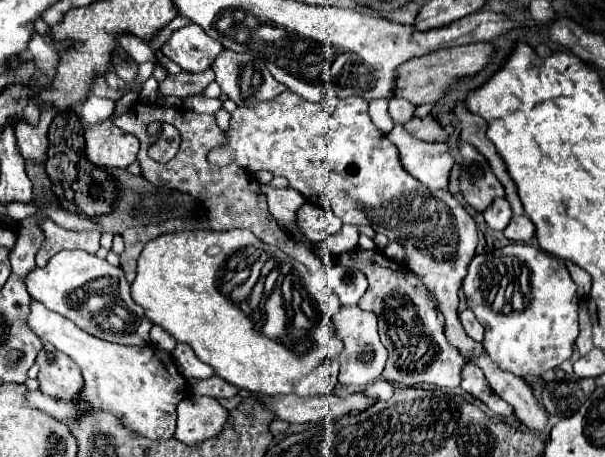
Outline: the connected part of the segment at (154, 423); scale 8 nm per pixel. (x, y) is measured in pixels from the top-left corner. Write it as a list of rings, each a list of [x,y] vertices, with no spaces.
[[[31,300],[29,324],[41,340],[57,346],[61,352],[73,358],[73,362],[81,368],[85,382],[81,396],[73,402],[55,400],[39,390],[29,390],[27,402],[31,408],[41,410],[43,414],[65,424],[81,418],[87,410],[107,410],[115,414],[125,428],[151,440],[169,440],[175,436],[175,410],[177,404],[187,396],[187,380],[177,370],[169,352],[163,352],[157,346],[117,346],[103,342],[83,332],[65,316],[51,312],[37,300]]]

